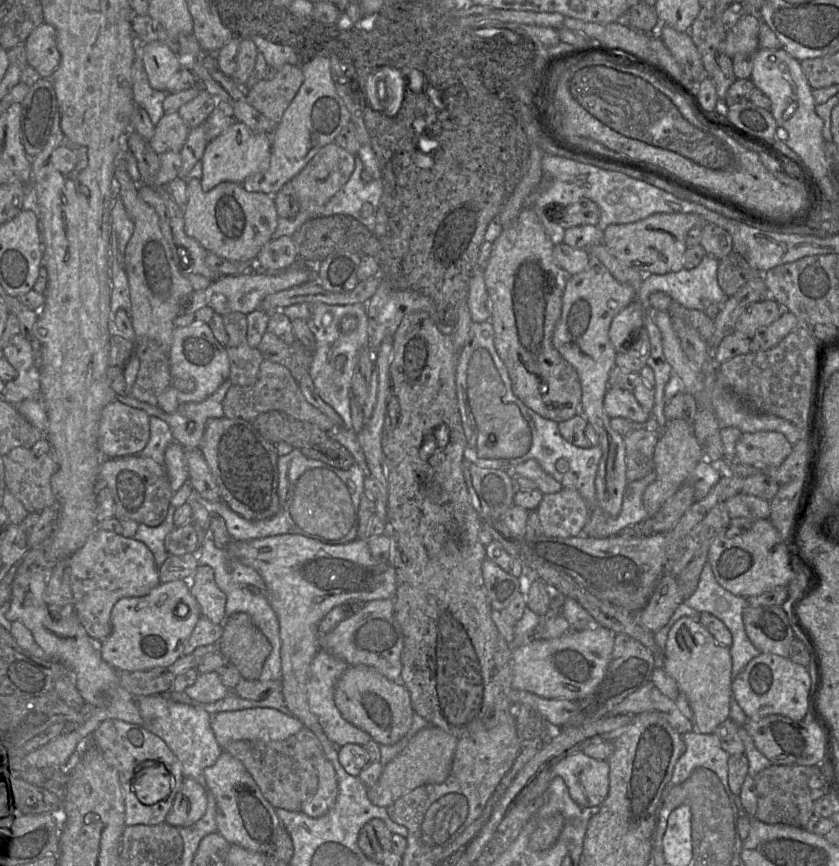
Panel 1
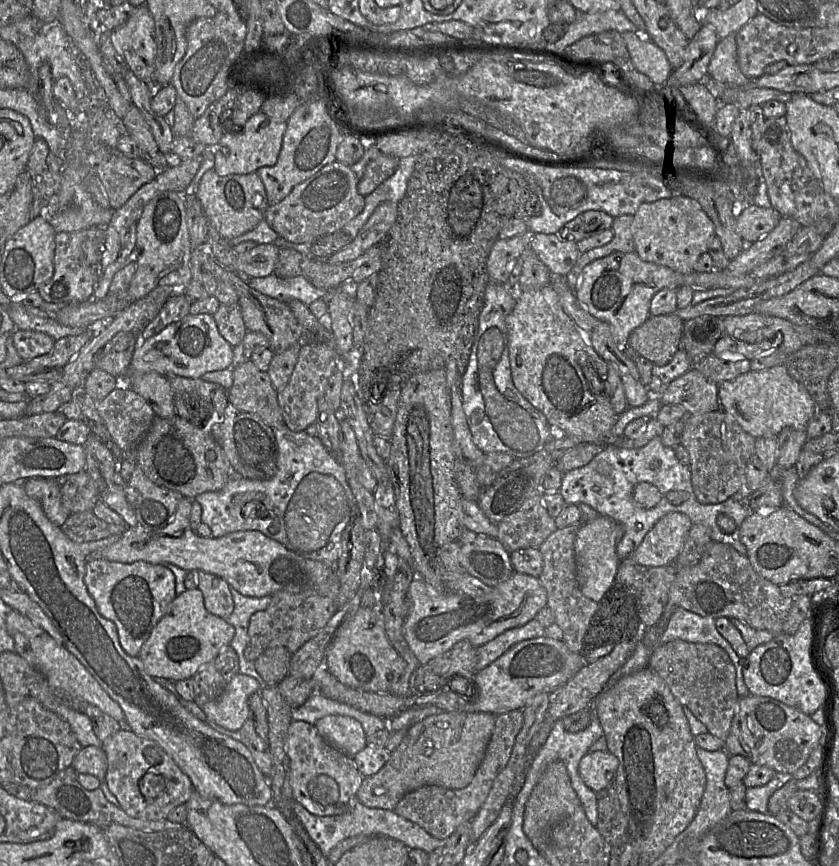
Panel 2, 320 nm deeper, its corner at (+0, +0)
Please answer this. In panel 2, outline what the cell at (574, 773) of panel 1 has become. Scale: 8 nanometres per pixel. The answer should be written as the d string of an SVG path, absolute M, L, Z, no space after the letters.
M609 751L588 752L579 763L579 775L594 792L602 791L613 784L619 761Z

